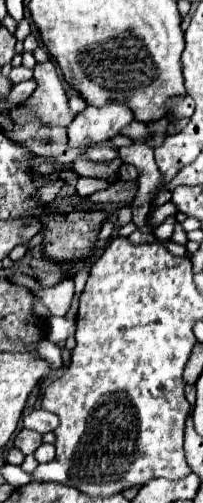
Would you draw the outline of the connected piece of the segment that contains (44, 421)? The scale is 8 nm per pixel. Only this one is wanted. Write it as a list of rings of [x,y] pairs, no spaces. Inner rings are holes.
[[[38,409],[38,411],[30,411],[26,417],[24,417],[24,427],[26,429],[32,429],[32,431],[38,431],[38,433],[48,433],[48,431],[54,431],[58,427],[60,419],[50,413],[50,411],[44,411],[44,409]]]

